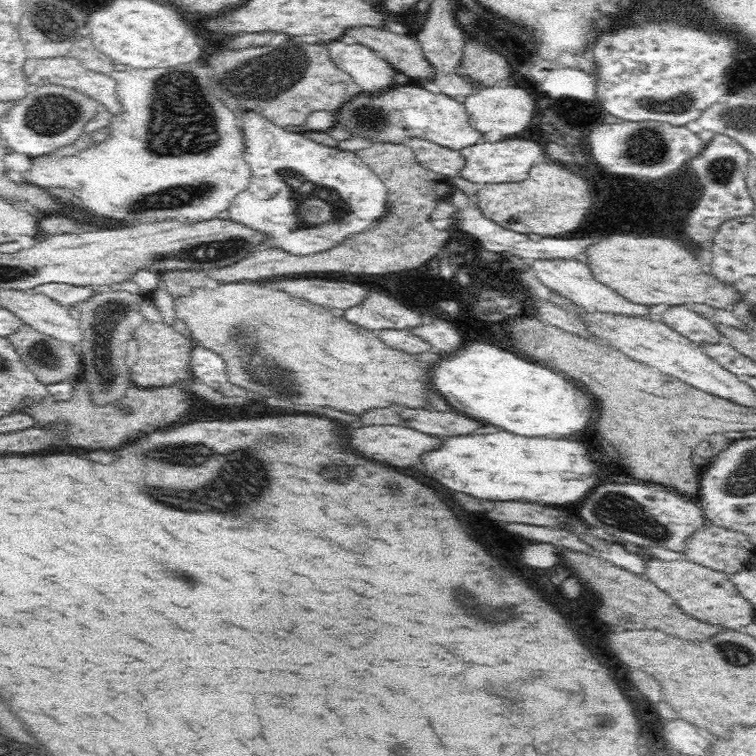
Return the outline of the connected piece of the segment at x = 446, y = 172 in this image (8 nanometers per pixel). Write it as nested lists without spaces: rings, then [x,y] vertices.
[[[408,140],[408,147],[413,152],[415,163],[434,174],[452,178],[463,164],[458,151],[432,144],[427,140]]]

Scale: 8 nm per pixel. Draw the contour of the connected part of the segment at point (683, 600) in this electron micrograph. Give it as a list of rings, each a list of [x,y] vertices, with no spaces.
[[[647,558],[642,576],[646,576],[646,580],[650,580],[658,590],[668,594],[684,614],[702,624],[716,625],[721,630],[738,631],[754,622],[755,608],[740,596],[735,586],[726,578],[726,574],[689,562],[686,558],[669,562]]]

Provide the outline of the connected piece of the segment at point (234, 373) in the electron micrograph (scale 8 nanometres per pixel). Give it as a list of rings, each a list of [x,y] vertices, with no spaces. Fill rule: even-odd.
[[[242,282],[215,284],[218,284],[216,288],[188,288],[188,294],[172,298],[172,306],[177,320],[190,332],[194,346],[206,347],[225,360],[232,384],[251,390],[251,394],[262,391],[262,396],[272,396],[273,400],[282,402],[304,406],[330,404],[330,410],[334,412],[359,414],[366,412],[364,408],[374,408],[378,404],[402,404],[408,408],[424,406],[422,398],[428,396],[428,392],[422,386],[422,378],[427,378],[429,366],[386,346],[375,331],[346,322],[338,308],[322,308],[310,302],[310,310],[306,310],[304,300],[284,292]]]

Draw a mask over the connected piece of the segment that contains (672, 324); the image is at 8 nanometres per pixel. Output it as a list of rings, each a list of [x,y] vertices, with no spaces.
[[[684,305],[670,306],[658,318],[664,321],[674,332],[689,338],[692,342],[723,342],[713,328],[713,323],[704,320]]]

